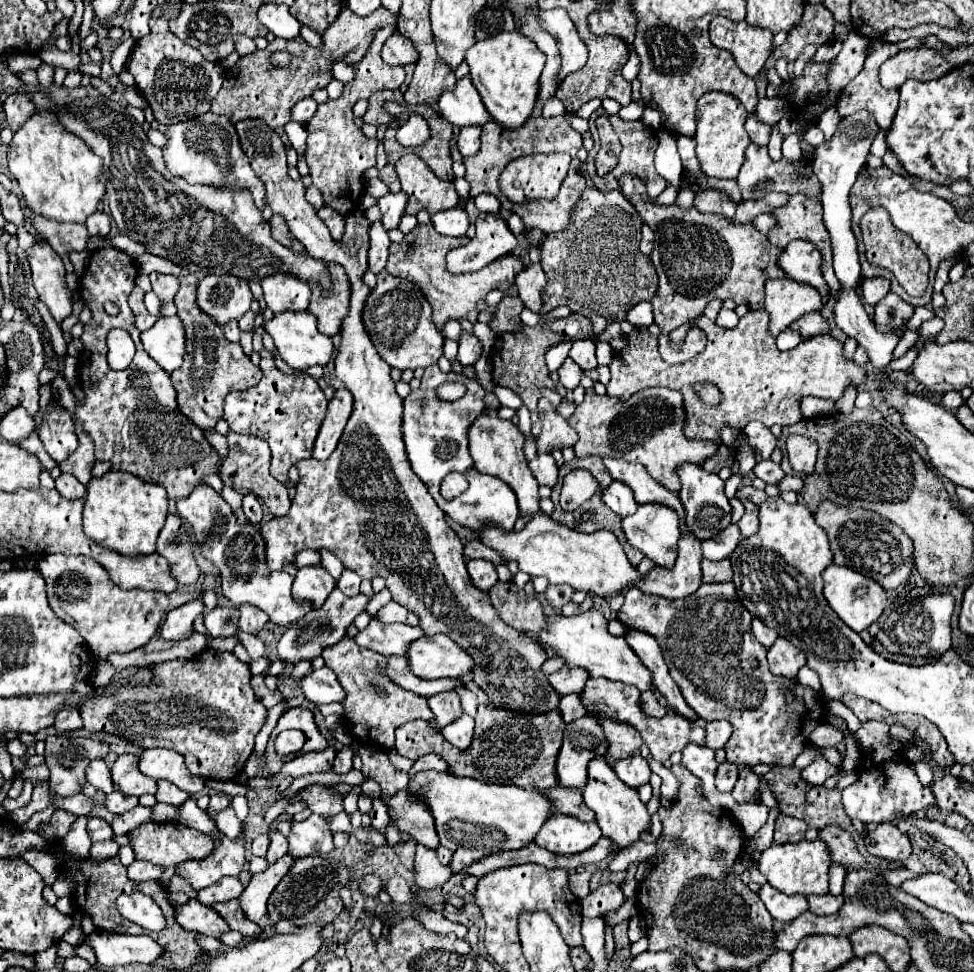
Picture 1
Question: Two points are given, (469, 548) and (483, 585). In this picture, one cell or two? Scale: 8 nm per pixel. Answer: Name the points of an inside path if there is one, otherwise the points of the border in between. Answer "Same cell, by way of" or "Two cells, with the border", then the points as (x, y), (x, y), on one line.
Two cells, with the border (470, 559), (484, 558), (488, 561), (491, 561), (495, 566), (497, 566)

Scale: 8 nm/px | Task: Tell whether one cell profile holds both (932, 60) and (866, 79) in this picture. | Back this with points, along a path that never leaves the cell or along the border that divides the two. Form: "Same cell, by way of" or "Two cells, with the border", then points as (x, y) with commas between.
Two cells, with the border (899, 89), (886, 89), (882, 87), (879, 80), (879, 70), (882, 63), (896, 55), (896, 53), (899, 53), (902, 49), (915, 49), (923, 44)

